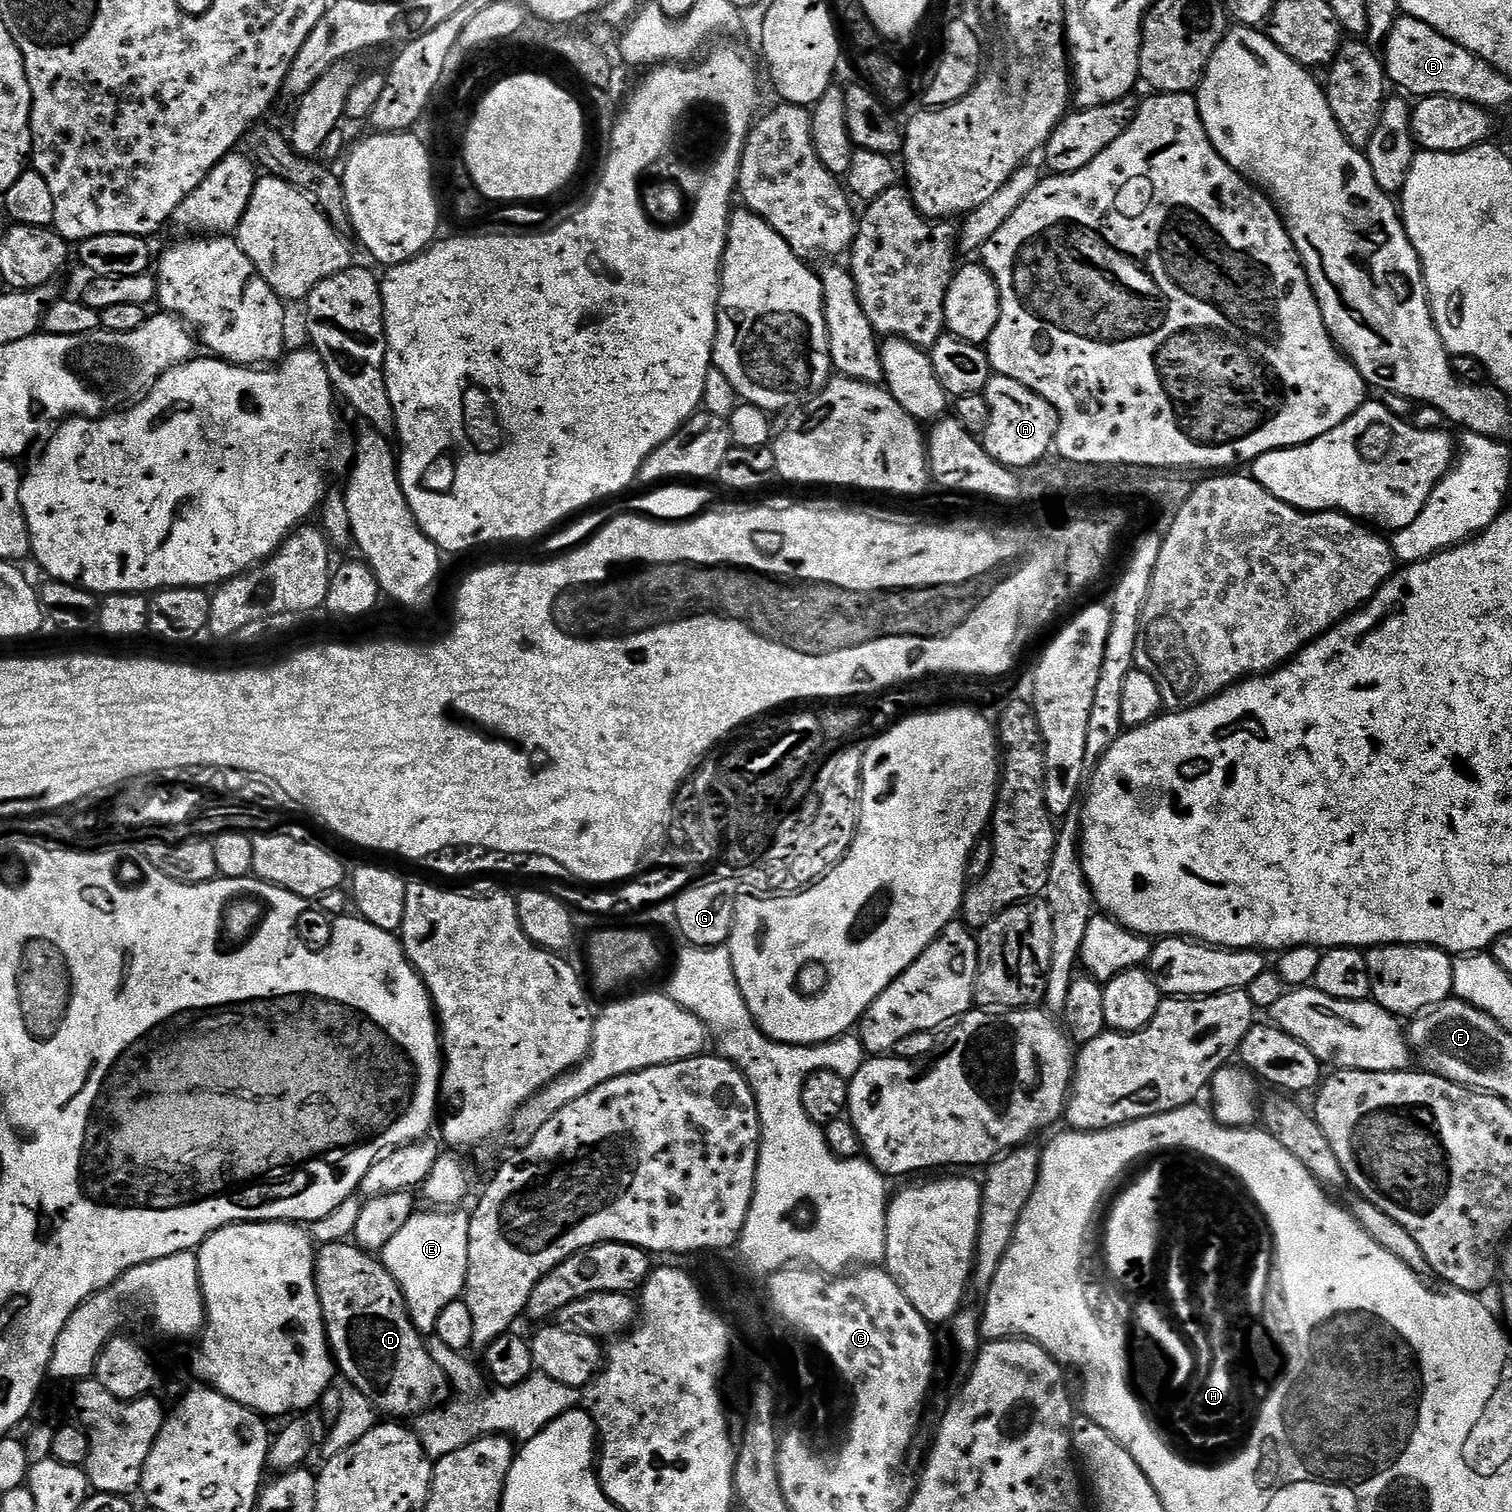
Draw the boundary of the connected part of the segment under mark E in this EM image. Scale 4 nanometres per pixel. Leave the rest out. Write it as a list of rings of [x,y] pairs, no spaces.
[[[428,1210],[412,1213],[402,1230],[386,1242],[378,1252],[378,1259],[386,1266],[389,1274],[398,1282],[404,1294],[404,1304],[421,1335],[430,1336],[435,1333],[438,1314],[450,1302],[459,1299],[465,1288],[465,1278],[468,1273],[468,1247],[470,1246],[470,1216],[464,1210]]]

